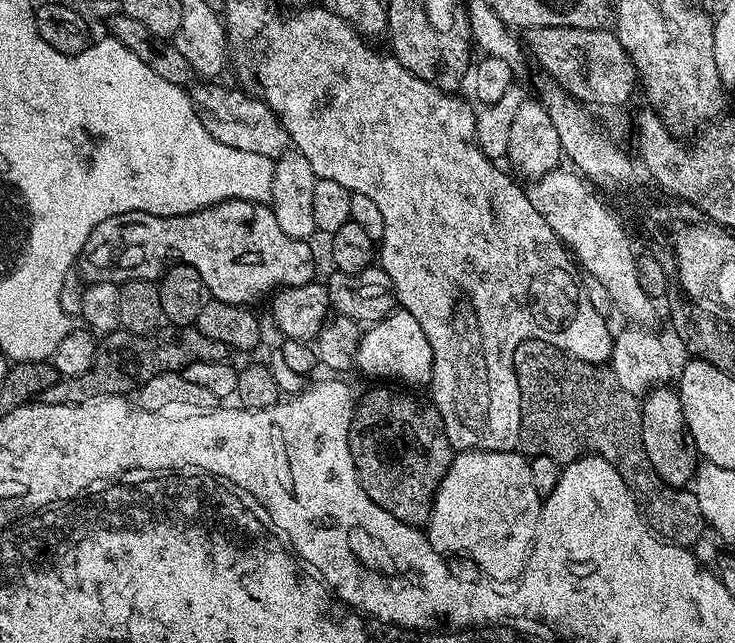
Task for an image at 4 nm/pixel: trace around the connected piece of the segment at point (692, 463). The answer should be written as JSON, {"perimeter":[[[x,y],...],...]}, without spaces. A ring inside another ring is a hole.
{"perimeter":[[[657,386],[643,397],[640,405],[640,417],[642,418],[642,442],[646,446],[646,458],[650,458],[650,466],[658,470],[658,474],[671,488],[684,488],[693,483],[698,467],[698,453],[695,444],[688,435],[686,418],[682,414],[682,402],[680,393],[672,386]]]}

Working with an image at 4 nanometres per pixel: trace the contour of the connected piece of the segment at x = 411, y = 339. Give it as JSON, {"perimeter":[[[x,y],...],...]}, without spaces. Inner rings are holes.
{"perimeter":[[[393,310],[385,320],[375,321],[368,333],[359,337],[354,349],[356,364],[368,376],[389,376],[404,384],[427,385],[432,378],[432,351],[418,318],[403,310]]]}

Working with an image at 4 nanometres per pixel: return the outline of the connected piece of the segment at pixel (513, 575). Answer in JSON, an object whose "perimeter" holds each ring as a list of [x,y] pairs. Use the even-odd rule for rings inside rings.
{"perimeter":[[[460,450],[453,455],[452,465],[446,470],[438,486],[426,525],[426,535],[436,552],[465,552],[486,575],[493,576],[496,580],[515,581],[523,573],[533,551],[536,534],[540,531],[541,503],[542,497],[538,490],[534,490],[534,478],[530,476],[530,460],[527,455],[516,450]]]}

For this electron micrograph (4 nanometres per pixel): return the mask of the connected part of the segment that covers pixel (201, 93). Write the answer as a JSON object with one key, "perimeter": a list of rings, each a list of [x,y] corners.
{"perimeter":[[[220,82],[193,83],[190,88],[192,105],[206,130],[218,142],[234,146],[238,150],[250,150],[250,154],[262,154],[273,158],[289,151],[288,131],[280,125],[276,114],[268,109],[267,104],[255,95],[247,96],[236,88],[227,88]]]}

